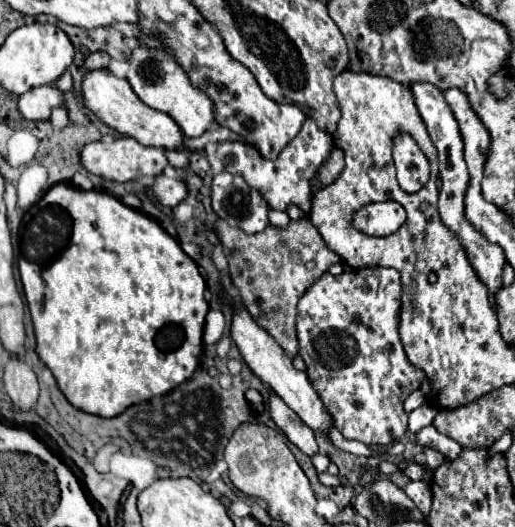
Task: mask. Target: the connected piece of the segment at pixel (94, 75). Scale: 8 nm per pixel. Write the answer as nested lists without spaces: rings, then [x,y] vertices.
[[[105,70],[87,72],[83,78],[83,100],[85,106],[99,116],[107,126],[115,128],[119,134],[127,134],[135,138],[139,144],[149,148],[163,148],[163,150],[179,150],[179,152],[191,152],[185,146],[185,136],[181,134],[181,128],[175,124],[175,120],[163,112],[151,110],[145,106],[127,86],[127,80],[115,78],[113,74]]]

